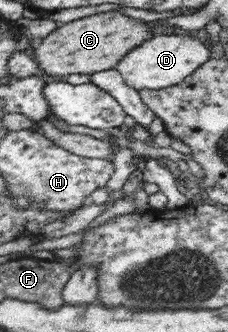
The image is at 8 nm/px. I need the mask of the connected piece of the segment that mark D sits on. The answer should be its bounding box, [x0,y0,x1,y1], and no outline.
[115,35,212,90]

